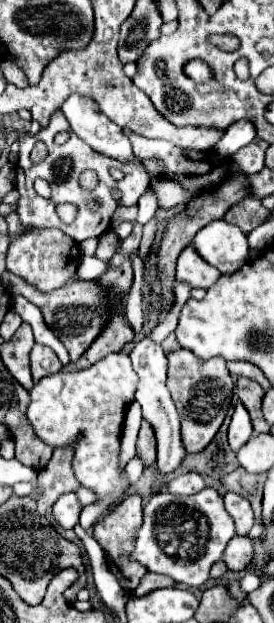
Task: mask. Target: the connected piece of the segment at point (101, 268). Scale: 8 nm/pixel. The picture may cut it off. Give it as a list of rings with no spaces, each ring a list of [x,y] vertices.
[[[95,256],[82,257],[77,268],[77,270],[79,270],[79,272],[77,272],[77,274],[79,274],[79,280],[95,280],[95,278],[99,278],[103,272],[107,272],[109,266],[109,261],[100,261]]]

